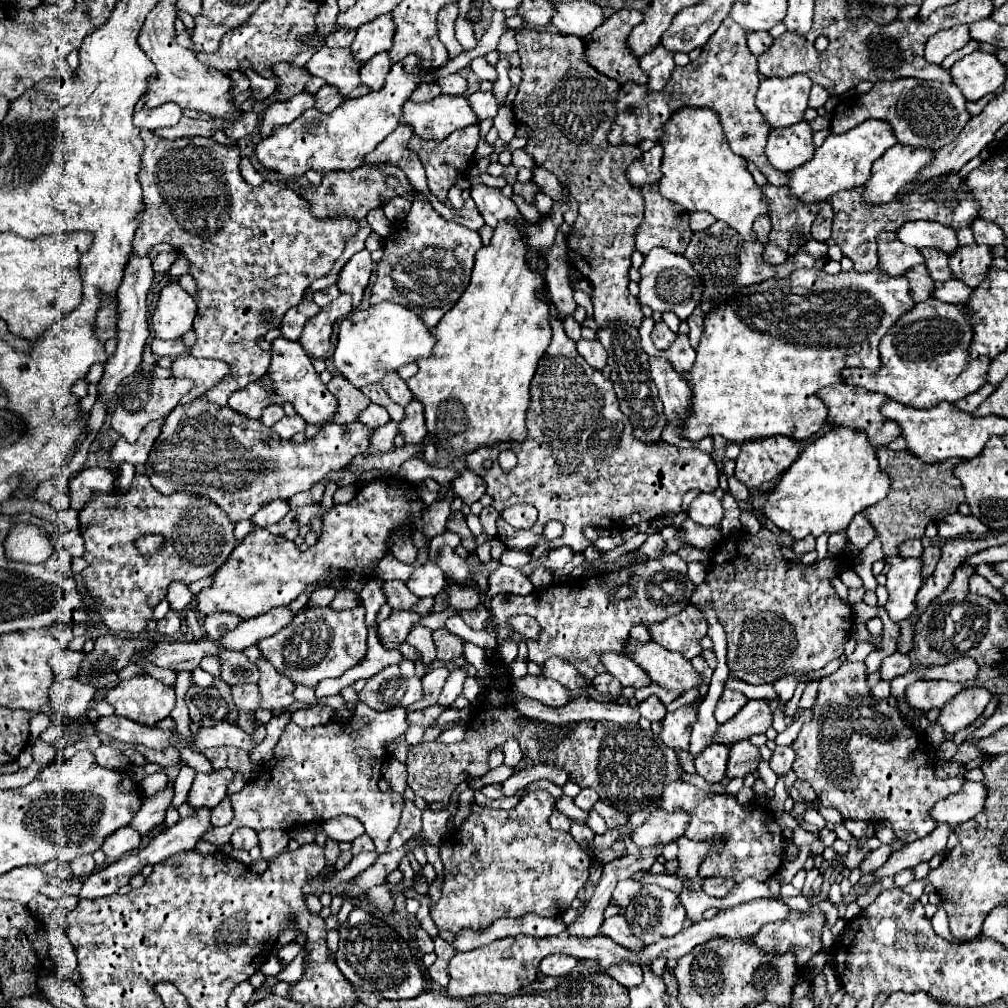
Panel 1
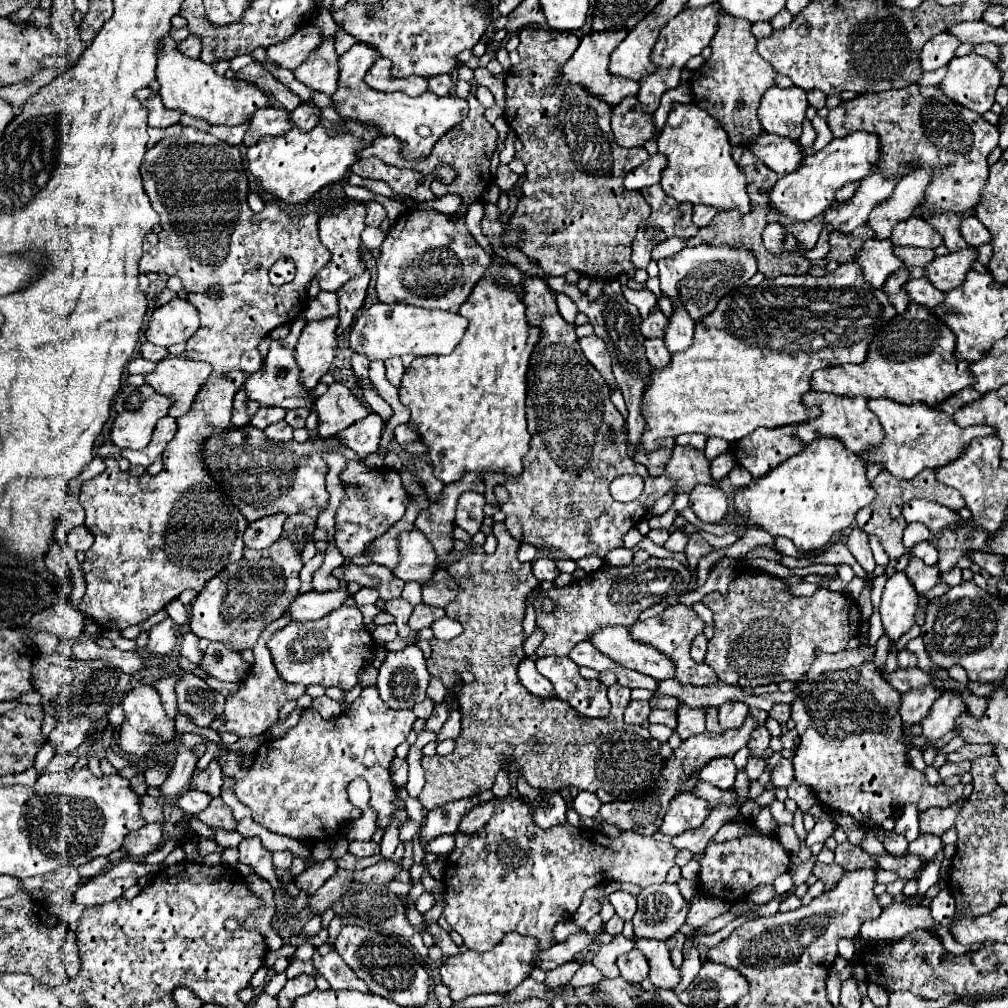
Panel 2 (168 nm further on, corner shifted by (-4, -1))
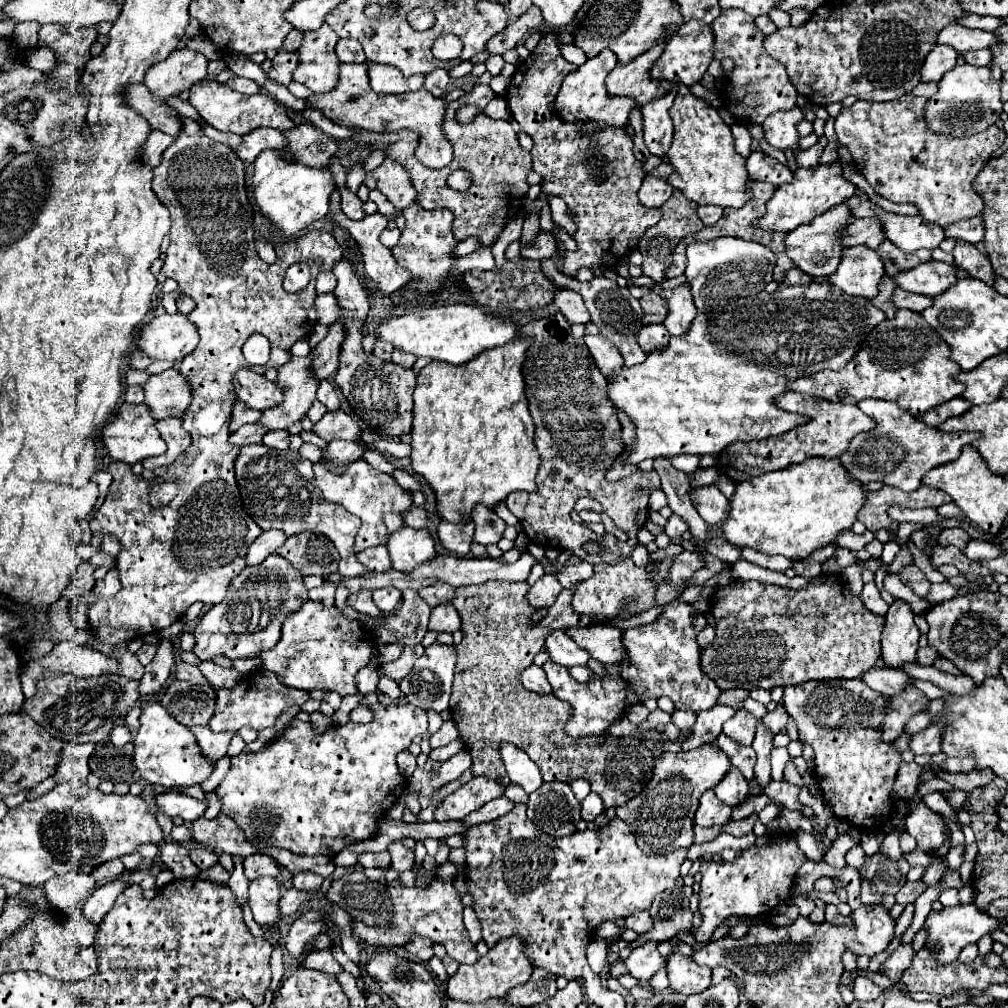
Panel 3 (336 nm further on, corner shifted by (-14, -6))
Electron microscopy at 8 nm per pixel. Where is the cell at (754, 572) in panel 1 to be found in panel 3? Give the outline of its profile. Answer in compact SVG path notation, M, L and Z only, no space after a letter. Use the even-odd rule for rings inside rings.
M835 574L823 575L823 578L814 578L815 581L803 589L803 591L793 591L789 589L789 597L779 597L779 587L777 585L765 585L759 581L737 582L716 591L713 601L711 601L711 613L717 621L717 637L715 645L709 645L705 651L701 651L701 669L717 683L719 689L775 689L775 687L787 687L787 685L799 685L805 681L821 681L821 679L853 679L861 677L867 669L871 669L877 659L879 659L879 641L881 641L881 631L883 631L883 617L871 613L857 595L853 595L849 588Z

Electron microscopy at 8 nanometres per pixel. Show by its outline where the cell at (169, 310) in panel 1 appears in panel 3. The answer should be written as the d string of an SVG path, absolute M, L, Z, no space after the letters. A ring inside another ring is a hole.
M165 313L145 323L137 345L153 359L181 361L197 347L197 343L199 343L199 333L195 325L187 321L187 315Z

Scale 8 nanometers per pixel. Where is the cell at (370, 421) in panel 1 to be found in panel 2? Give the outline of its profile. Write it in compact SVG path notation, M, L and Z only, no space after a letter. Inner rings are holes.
M369 414L367 418L359 420L357 424L345 428L343 432L339 432L335 438L339 440L339 444L351 448L357 456L365 458L365 456L377 452L383 424L385 422L381 420L381 416Z

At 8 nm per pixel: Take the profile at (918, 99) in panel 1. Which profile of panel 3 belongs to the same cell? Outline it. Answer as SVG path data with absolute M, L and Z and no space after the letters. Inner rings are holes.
M905 95L895 101L887 103L869 103L869 101L855 101L851 107L843 107L841 113L835 117L835 133L841 145L849 149L855 161L863 163L861 173L865 179L873 185L873 189L893 201L893 203L911 203L919 209L919 215L925 221L937 223L941 227L947 227L961 219L979 217L983 211L983 197L975 193L973 179L979 175L983 165L993 157L993 151L997 151L1005 141L1005 131L997 125L991 125L983 133L969 135L969 137L943 137L941 133L935 133L929 129L923 113L925 113L927 97L915 97Z

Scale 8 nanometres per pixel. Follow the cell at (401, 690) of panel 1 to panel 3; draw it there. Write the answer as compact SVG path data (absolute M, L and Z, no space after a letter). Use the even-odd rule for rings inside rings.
M433 643L425 649L425 653L415 661L411 673L399 683L399 689L405 695L405 701L421 707L421 709L433 709L437 713L441 713L443 709L447 709L449 705L449 697L451 697L451 681L453 681L453 669L455 669L455 649L453 645L441 645L441 643Z

